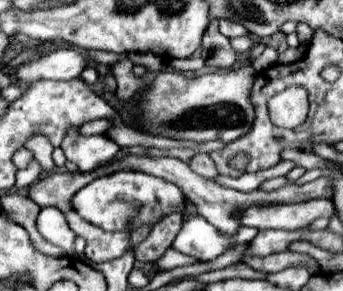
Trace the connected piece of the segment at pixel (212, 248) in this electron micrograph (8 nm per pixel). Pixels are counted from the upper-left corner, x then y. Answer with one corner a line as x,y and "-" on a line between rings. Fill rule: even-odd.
201,215
185,216
183,228
177,234
173,246
183,254
195,256
199,261
210,261
239,243
251,242
257,232
257,228
243,226
234,236
227,237

